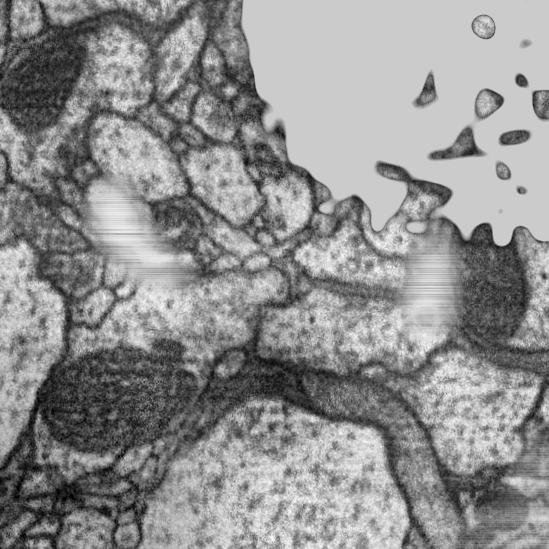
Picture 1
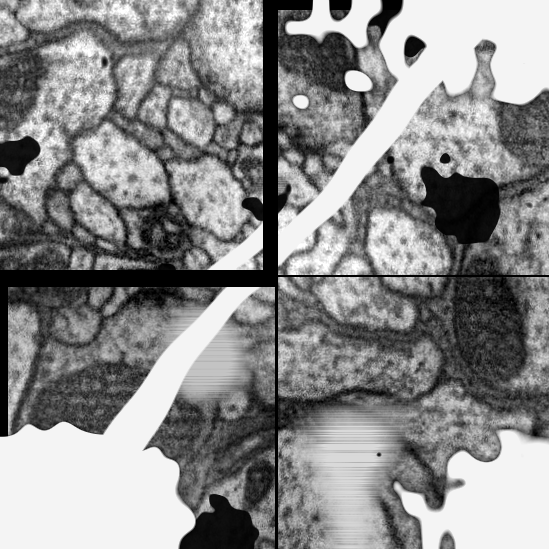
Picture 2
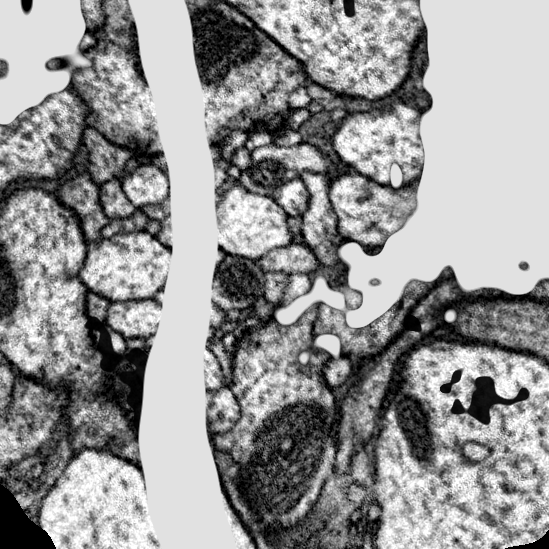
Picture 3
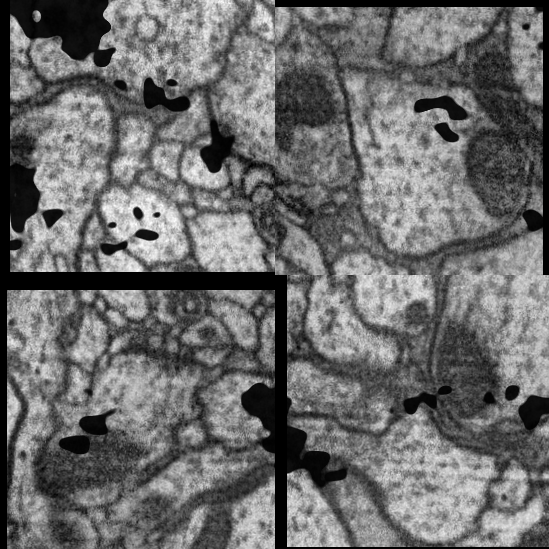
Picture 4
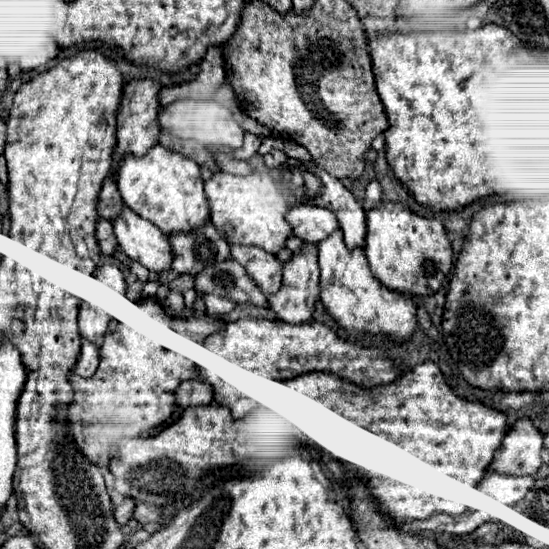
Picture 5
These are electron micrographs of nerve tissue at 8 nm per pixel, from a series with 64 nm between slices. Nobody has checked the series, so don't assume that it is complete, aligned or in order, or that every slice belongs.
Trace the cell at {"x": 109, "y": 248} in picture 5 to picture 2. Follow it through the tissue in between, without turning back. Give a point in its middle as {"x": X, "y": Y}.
{"x": 58, "y": 205}

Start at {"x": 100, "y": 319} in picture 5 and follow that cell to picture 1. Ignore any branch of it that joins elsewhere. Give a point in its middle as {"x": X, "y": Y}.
{"x": 117, "y": 270}

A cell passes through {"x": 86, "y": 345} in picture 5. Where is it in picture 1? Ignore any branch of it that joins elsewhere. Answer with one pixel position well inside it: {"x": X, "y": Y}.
{"x": 90, "y": 310}

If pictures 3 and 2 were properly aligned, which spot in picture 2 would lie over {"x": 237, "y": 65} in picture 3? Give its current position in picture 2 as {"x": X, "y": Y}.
{"x": 318, "y": 81}

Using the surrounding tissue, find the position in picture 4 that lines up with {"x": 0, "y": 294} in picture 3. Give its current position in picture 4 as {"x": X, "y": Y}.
{"x": 22, "y": 150}

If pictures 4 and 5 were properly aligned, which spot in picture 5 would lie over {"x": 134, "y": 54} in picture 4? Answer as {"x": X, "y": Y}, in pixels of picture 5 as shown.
{"x": 148, "y": 6}

